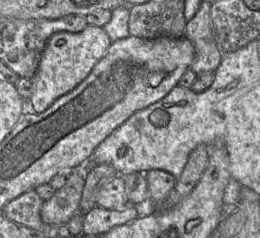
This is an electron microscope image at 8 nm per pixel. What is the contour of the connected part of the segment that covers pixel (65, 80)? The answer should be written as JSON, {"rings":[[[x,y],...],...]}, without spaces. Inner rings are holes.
{"rings":[[[87,25],[81,32],[60,31],[53,34],[41,54],[33,77],[34,92],[27,101],[27,109],[44,112],[55,100],[77,87],[107,53],[111,40],[102,27]]]}

